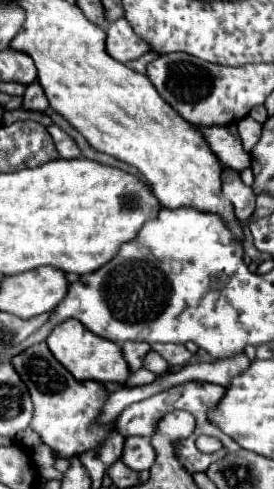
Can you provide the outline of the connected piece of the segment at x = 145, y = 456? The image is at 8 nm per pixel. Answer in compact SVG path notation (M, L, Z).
M129 437L129 439L125 439L121 461L133 471L149 469L155 461L155 451L151 447L149 437Z

